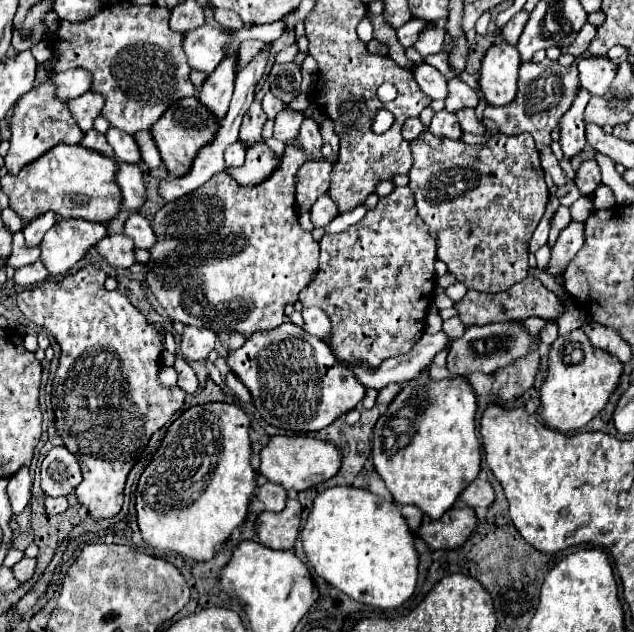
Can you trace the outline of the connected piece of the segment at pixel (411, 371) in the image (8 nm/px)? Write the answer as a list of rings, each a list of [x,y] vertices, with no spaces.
[[[439,331],[439,333],[435,333],[435,335],[425,333],[425,335],[421,337],[421,341],[419,341],[409,353],[397,355],[397,357],[389,357],[389,359],[385,359],[377,369],[363,367],[363,365],[351,365],[351,363],[345,363],[345,361],[339,361],[339,363],[343,363],[343,367],[349,367],[349,369],[353,371],[353,375],[357,377],[357,381],[359,381],[361,385],[365,385],[367,389],[369,389],[369,387],[371,387],[371,389],[383,389],[383,387],[389,385],[389,383],[405,383],[407,379],[417,377],[417,373],[419,373],[423,367],[427,367],[427,365],[431,363],[431,359],[433,359],[439,351],[445,349],[447,341],[449,341],[449,339],[447,339],[447,335],[445,335],[443,331]]]

